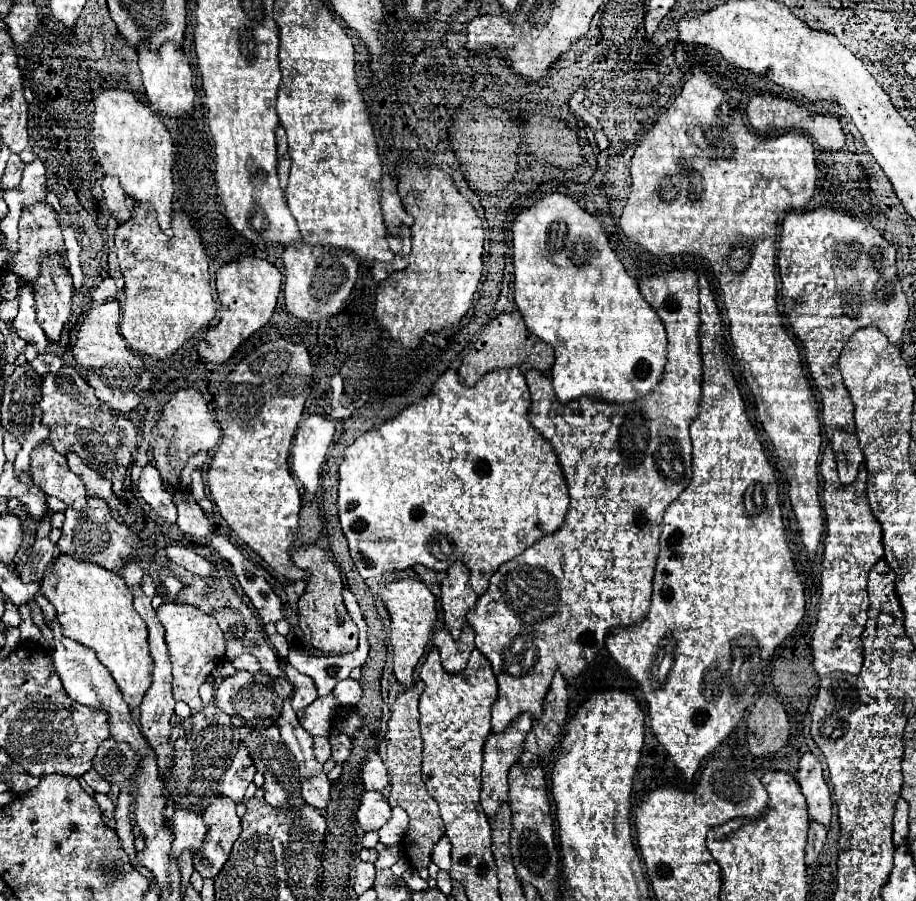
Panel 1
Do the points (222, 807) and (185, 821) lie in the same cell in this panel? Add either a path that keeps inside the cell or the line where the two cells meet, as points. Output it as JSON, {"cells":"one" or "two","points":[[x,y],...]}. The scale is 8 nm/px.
{"cells":"two","points":[[194,855],[202,849],[207,831],[201,814]]}

